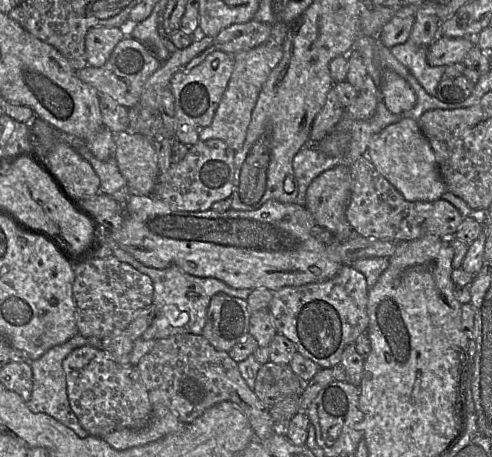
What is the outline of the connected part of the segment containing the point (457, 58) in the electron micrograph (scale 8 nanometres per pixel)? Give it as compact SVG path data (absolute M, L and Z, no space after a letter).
M438 36L427 47L426 60L430 66L446 67L463 63L466 54L475 46L473 38L446 38Z

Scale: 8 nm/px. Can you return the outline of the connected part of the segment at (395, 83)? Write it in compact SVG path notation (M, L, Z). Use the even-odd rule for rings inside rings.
M391 69L381 70L379 89L385 106L393 114L409 111L417 102L416 93L409 83Z

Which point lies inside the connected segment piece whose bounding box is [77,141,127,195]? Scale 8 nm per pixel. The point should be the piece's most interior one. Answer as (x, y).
(111, 180)

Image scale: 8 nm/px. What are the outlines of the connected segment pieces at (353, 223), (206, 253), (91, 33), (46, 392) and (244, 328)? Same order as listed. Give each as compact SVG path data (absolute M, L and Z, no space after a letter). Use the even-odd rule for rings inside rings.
M366 155L349 166L351 194L346 219L356 234L364 238L393 242L412 241L426 235L452 238L464 217L446 200L432 202L407 201L374 167Z
M131 194L126 203L123 204L126 211L126 218L123 226L116 231L110 231L110 236L118 243L118 245L134 256L138 261L148 267L164 269L169 266L177 266L184 272L197 277L212 277L223 281L225 284L234 289L257 289L266 288L271 292L275 292L286 286L301 286L309 283L318 283L333 278L341 268L340 263L332 261L327 256L326 244L313 235L312 229L316 225L309 211L305 206L296 203L281 203L275 200L265 202L260 208L250 211L241 211L229 209L224 212L217 212L213 209L202 212L188 212L178 210L172 207L170 203L155 197L153 195L143 196L139 194Z
M96 26L90 28L85 38L88 65L102 67L116 45L125 37L120 27Z
M78 333L66 342L50 348L38 359L30 361L33 371L33 390L27 405L33 412L47 413L74 430L80 437L86 438L90 434L81 425L78 417L71 408L67 392L67 380L63 368L63 360L66 356L82 344L90 346L103 346L101 338L95 336L86 337L81 333Z
M215 294L208 306L202 335L217 350L229 352L248 334L250 314L245 300Z

